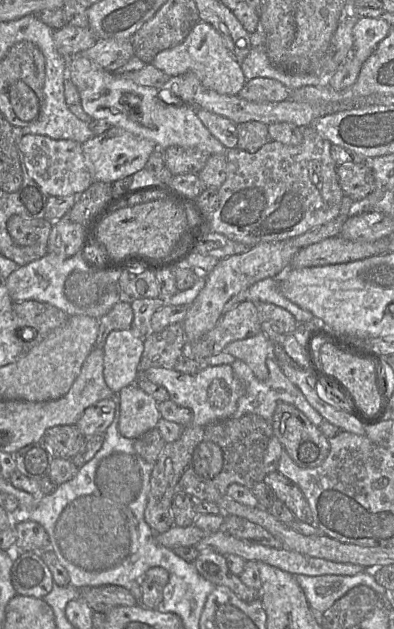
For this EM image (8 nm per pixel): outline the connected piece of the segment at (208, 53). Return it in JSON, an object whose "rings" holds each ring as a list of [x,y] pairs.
{"rings":[[[199,21],[183,42],[159,52],[150,63],[170,77],[194,74],[208,89],[219,94],[238,95],[246,83],[240,63],[226,48],[222,37],[208,23]]]}

